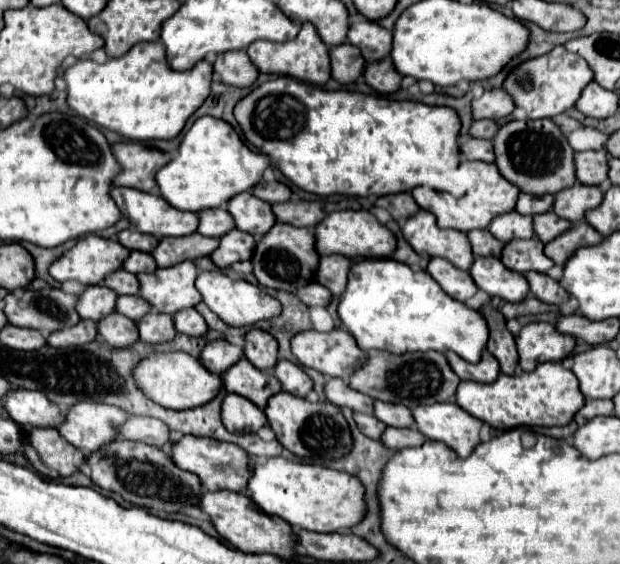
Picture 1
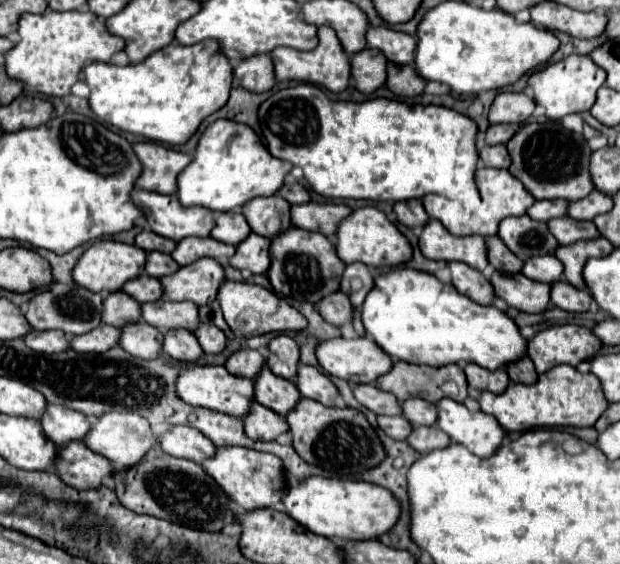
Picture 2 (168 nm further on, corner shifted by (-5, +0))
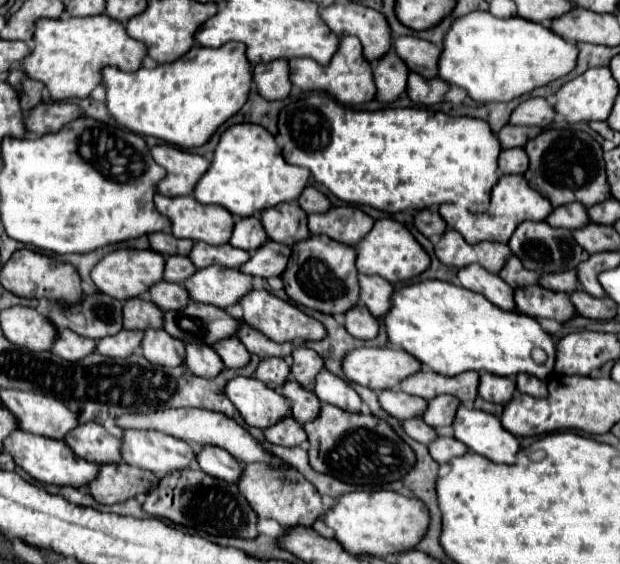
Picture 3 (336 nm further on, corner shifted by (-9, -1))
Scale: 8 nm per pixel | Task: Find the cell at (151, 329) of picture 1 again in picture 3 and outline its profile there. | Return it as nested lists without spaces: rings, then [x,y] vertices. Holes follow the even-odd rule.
[[[186,342],[184,364],[192,374],[204,378],[212,378],[224,368],[220,356],[216,356],[212,346],[208,348],[208,344],[196,344],[196,342]]]

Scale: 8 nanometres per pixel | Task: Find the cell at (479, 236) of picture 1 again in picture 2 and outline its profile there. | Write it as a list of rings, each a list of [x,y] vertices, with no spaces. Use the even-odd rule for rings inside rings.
[[[486,237],[486,245],[488,245],[488,261],[490,267],[494,271],[502,271],[502,273],[520,273],[524,267],[524,261],[518,259],[512,251],[508,251],[508,247],[502,243],[500,237]]]

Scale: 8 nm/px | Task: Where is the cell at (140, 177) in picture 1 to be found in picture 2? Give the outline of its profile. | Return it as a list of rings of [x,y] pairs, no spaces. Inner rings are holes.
[[[136,143],[134,151],[144,165],[142,175],[136,181],[136,187],[168,195],[176,193],[176,175],[192,159],[160,143]]]

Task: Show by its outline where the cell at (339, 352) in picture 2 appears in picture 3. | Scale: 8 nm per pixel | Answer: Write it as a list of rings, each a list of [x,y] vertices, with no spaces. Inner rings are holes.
[[[362,346],[342,358],[342,372],[350,382],[362,384],[370,390],[396,388],[404,376],[418,372],[420,364],[404,350]]]

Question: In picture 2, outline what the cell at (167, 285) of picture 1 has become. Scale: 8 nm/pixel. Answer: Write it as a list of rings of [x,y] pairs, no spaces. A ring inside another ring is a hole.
[[[198,259],[192,265],[180,267],[174,275],[160,279],[164,297],[170,301],[192,301],[198,307],[216,299],[220,285],[226,281],[224,267],[216,259]]]

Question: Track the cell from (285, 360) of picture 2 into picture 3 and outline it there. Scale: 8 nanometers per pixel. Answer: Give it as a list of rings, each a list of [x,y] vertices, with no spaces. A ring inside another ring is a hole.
[[[298,346],[292,350],[292,360],[294,362],[292,362],[290,372],[296,378],[296,382],[308,390],[314,390],[316,372],[320,372],[324,368],[324,362],[320,360],[320,356],[306,346]]]

